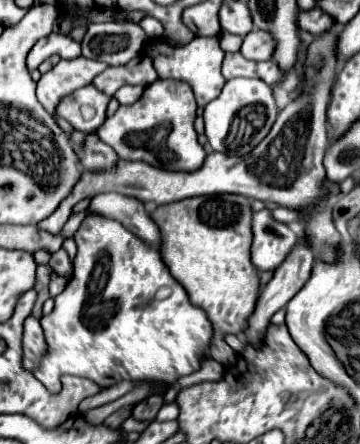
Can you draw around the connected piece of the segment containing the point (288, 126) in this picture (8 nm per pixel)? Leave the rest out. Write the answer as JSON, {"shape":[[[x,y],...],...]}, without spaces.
{"shape":[[[328,29],[322,35],[316,35],[314,41],[306,47],[306,61],[304,61],[304,87],[298,99],[290,101],[280,113],[278,119],[274,123],[274,127],[270,129],[270,133],[266,135],[266,139],[258,145],[256,151],[252,151],[248,157],[228,157],[224,153],[208,153],[204,165],[196,171],[196,173],[168,173],[164,169],[156,169],[150,167],[148,163],[142,161],[122,161],[116,163],[112,169],[104,169],[104,171],[82,171],[78,183],[74,185],[72,193],[60,203],[60,209],[56,209],[50,217],[46,217],[44,221],[38,223],[40,229],[50,231],[50,233],[58,233],[64,223],[68,221],[68,217],[72,215],[72,207],[82,201],[82,199],[92,199],[98,193],[108,193],[108,191],[116,191],[120,195],[126,197],[134,197],[142,203],[156,203],[156,205],[166,205],[166,203],[174,203],[174,201],[182,201],[188,197],[200,197],[200,195],[224,195],[224,193],[232,193],[232,195],[244,195],[250,199],[258,199],[264,203],[276,203],[280,207],[286,209],[294,209],[306,215],[306,227],[304,227],[304,239],[310,245],[310,249],[314,251],[314,257],[318,261],[326,261],[326,263],[336,263],[338,261],[338,251],[342,245],[342,237],[336,231],[334,223],[332,223],[332,207],[328,203],[328,189],[324,185],[326,181],[326,171],[322,165],[322,159],[326,155],[326,149],[330,145],[328,141],[328,133],[326,133],[326,107],[328,107],[328,99],[330,99],[330,89],[338,71],[338,33],[334,29]]]}

